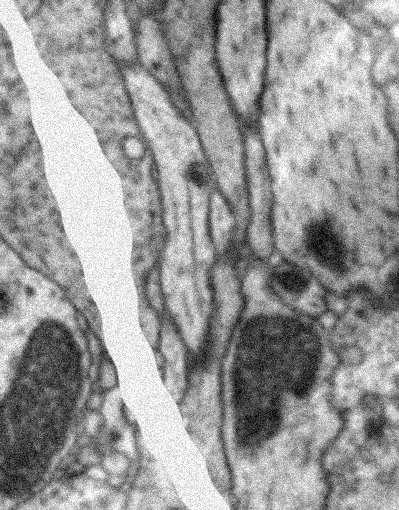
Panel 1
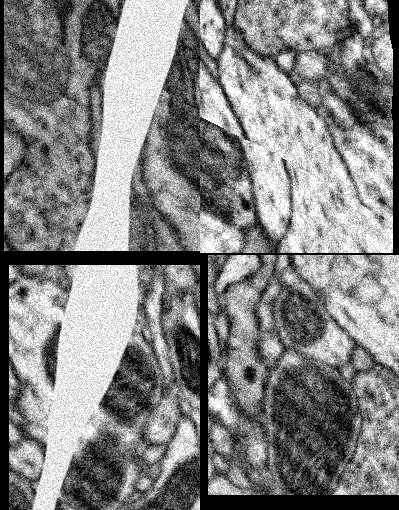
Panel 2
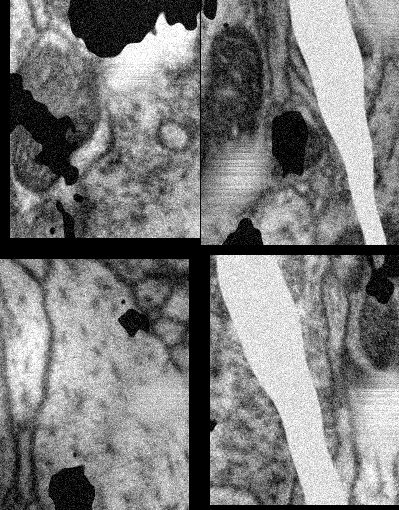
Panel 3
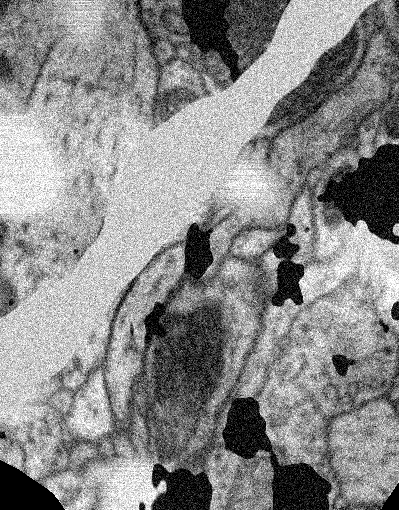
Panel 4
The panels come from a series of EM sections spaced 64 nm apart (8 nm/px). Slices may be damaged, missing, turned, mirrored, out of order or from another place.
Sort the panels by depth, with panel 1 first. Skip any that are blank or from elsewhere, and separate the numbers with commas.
1, 3, 4, 2

